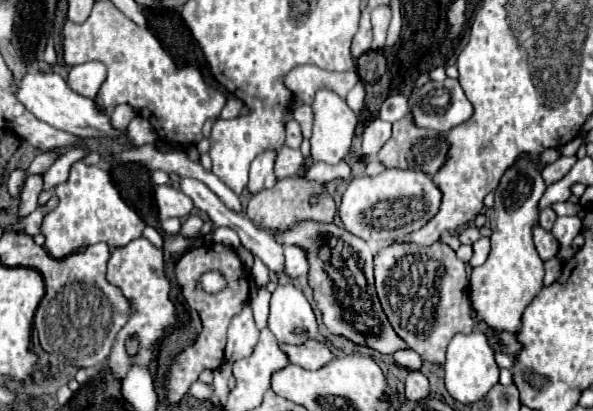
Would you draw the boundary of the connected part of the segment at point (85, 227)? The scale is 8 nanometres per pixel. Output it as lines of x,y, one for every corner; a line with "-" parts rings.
76,162
70,170
68,182
42,192
38,196
38,202
46,202
50,196
58,196
60,204
44,218
42,234
46,236
44,248
54,258
64,258
78,248
96,242
106,242
110,248
116,248
138,238
132,236
132,224
142,228
142,222
136,220
136,212
122,200
120,192
114,188
108,170

